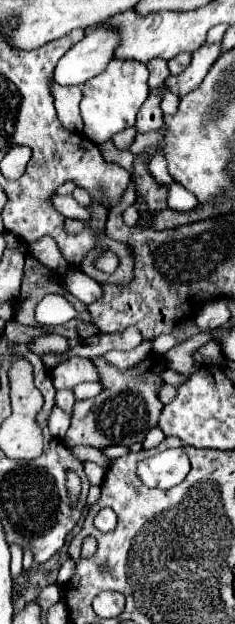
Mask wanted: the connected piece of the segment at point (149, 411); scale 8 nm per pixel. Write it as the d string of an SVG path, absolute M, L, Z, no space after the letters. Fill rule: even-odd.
M150 352L142 362L138 362L128 370L118 370L110 366L102 356L94 358L92 362L98 368L98 376L100 376L98 382L102 384L102 392L96 398L74 404L72 424L64 438L66 446L104 448L112 444L132 446L136 442L142 442L146 432L158 424L158 418L162 412L162 402L158 400L158 392L160 392L160 386L164 384L160 374L168 368L164 356ZM142 366L148 366L148 380L144 376Z

